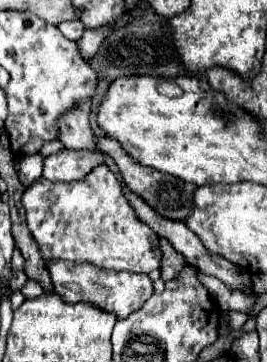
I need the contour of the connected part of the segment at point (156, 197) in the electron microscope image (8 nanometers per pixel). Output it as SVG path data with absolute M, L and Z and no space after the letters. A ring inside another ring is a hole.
M100 137L96 147L102 151L102 153L108 153L116 165L120 167L120 173L126 181L126 185L138 193L140 197L146 199L146 203L158 211L162 217L166 219L176 219L176 221L186 221L190 215L192 215L192 209L194 209L194 191L198 189L196 185L186 185L182 183L180 179L172 177L172 175L166 175L166 173L160 173L160 171L154 171L154 169L148 169L148 167L140 167L136 165L128 153L124 153L124 149L120 149L120 143L118 141L110 141L110 137Z

